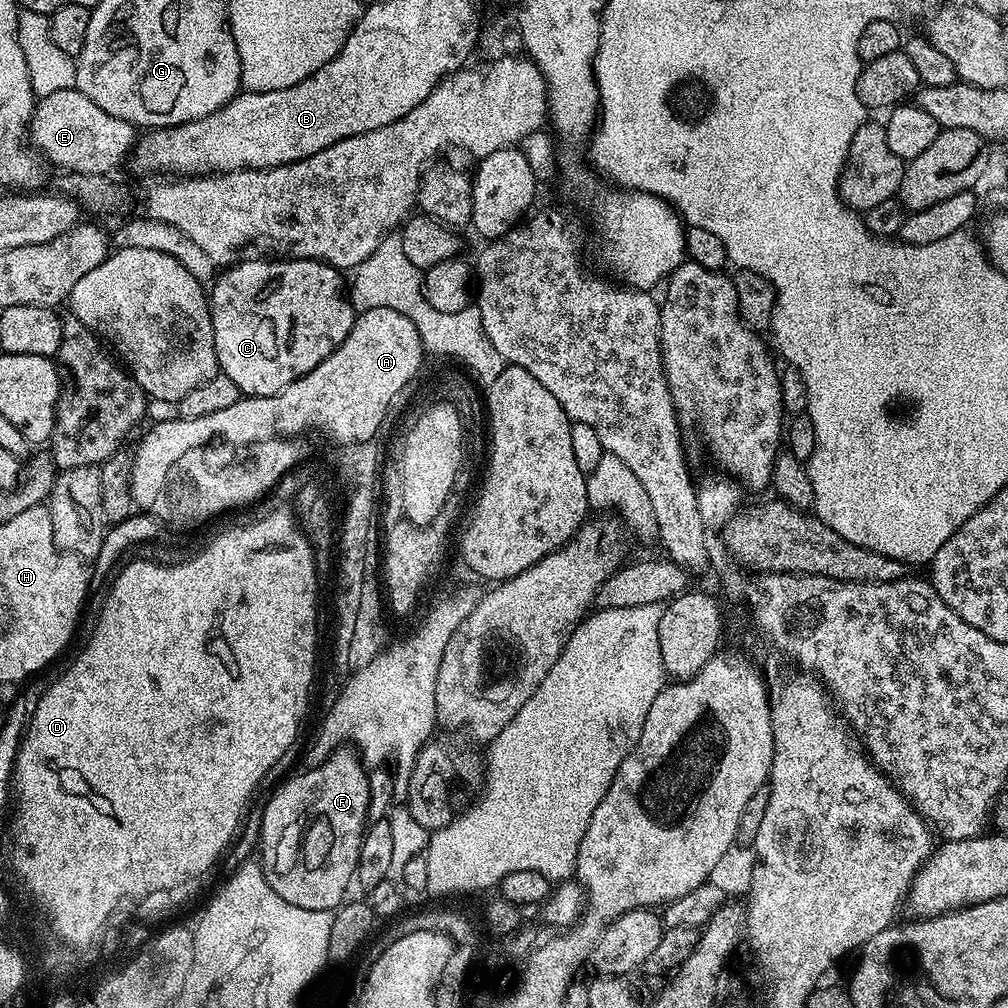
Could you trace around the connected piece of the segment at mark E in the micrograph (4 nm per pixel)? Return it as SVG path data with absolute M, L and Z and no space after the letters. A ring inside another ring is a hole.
M77 87L41 97L32 114L28 135L33 149L42 156L44 154L65 173L104 176L114 173L123 160L125 163L126 153L137 139L138 132L133 124L114 118L114 114L106 114L102 106L90 102L90 98Z

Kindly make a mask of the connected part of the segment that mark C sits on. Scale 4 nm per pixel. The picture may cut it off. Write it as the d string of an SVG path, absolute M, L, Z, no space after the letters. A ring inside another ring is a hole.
M261 258L225 267L210 288L214 350L222 375L230 378L244 396L273 396L314 370L352 329L354 309L346 295L345 277L340 276L341 269L321 260Z

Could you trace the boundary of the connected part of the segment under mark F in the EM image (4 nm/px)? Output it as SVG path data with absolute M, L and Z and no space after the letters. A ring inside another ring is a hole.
M337 750L325 755L322 763L307 770L309 772L286 781L269 798L264 808L264 817L260 820L258 863L266 882L270 882L270 890L274 890L278 898L286 898L290 906L302 906L302 910L332 912L345 903L348 883L353 883L356 874L370 800L368 772L359 755L352 750Z

